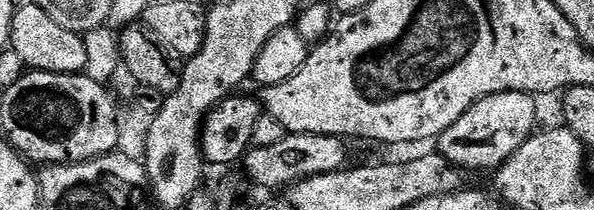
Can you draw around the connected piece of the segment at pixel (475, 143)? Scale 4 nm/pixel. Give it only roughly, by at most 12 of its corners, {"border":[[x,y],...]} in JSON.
{"border":[[527,92],[476,100],[439,137],[466,173],[496,170],[533,135]]}

